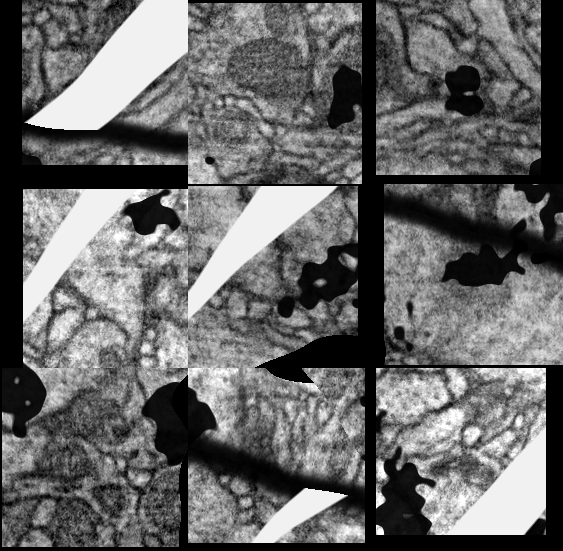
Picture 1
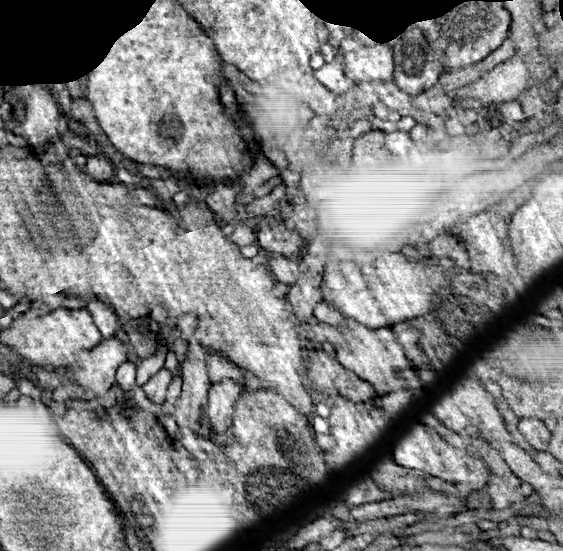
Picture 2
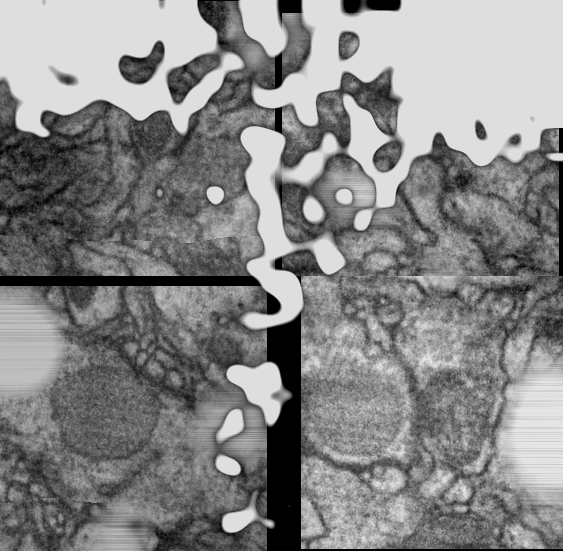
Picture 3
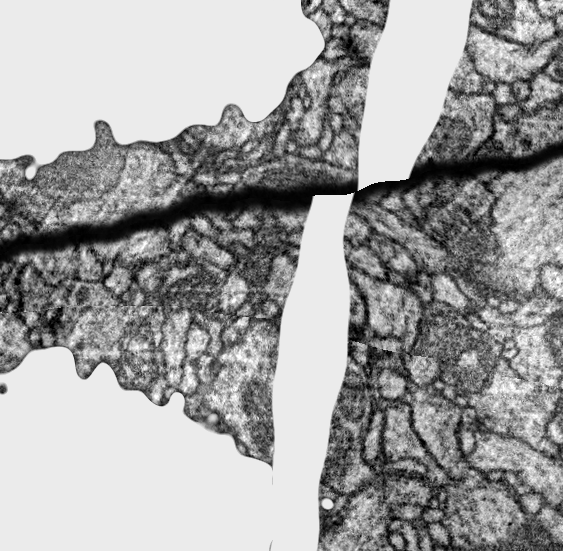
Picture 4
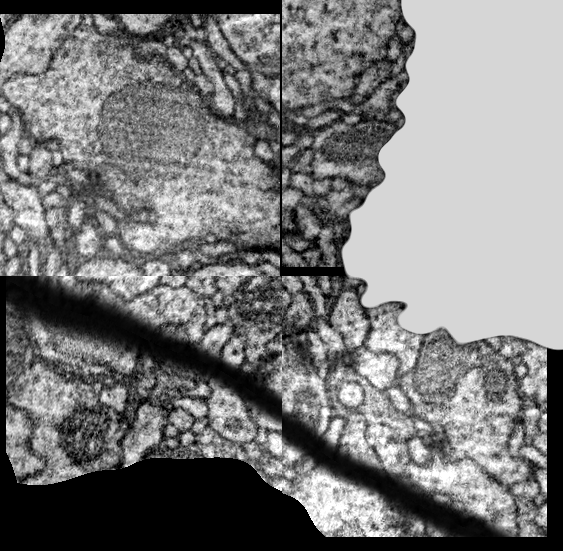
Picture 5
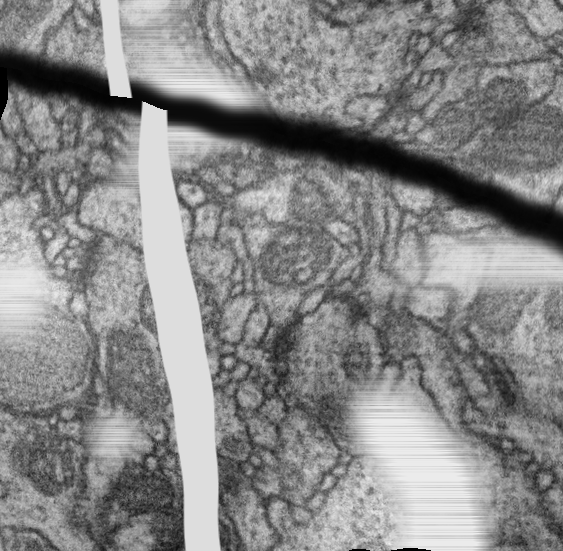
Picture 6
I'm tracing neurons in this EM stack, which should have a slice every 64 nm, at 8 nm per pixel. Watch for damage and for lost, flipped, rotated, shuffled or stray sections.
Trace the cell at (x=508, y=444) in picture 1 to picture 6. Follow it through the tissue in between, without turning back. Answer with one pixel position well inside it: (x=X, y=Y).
(x=229, y=234)

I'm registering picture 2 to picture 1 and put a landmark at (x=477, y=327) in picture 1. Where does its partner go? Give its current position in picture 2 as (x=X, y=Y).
(x=64, y=263)

